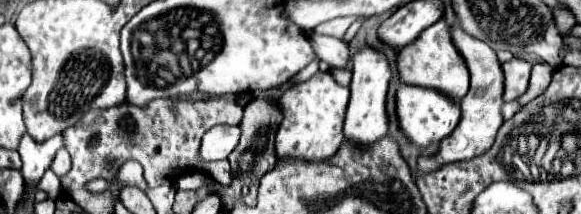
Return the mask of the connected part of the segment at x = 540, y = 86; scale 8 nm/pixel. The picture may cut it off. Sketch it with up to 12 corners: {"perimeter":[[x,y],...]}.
{"perimeter":[[548,63],[532,67],[530,85],[518,99],[520,105],[542,95],[552,81]]}

